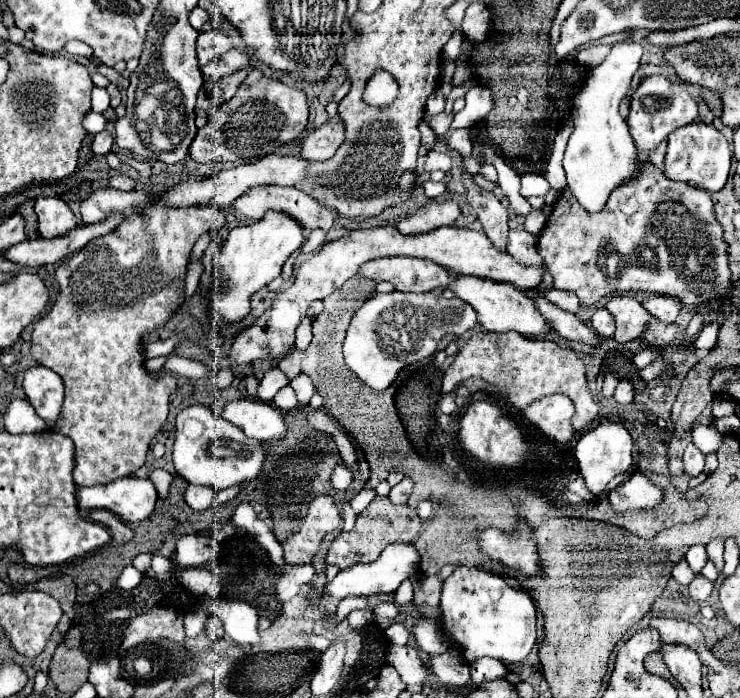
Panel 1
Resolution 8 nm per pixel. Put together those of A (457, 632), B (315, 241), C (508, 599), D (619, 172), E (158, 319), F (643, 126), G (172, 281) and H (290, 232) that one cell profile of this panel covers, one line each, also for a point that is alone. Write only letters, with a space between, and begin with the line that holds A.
A C
B
D
E G
F
H

